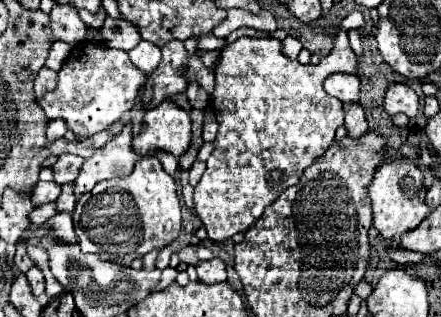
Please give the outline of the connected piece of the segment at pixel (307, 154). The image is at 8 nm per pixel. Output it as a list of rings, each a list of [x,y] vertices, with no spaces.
[[[339,31],[335,49],[323,57],[319,65],[299,65],[297,59],[285,57],[281,53],[281,41],[273,37],[239,37],[235,43],[223,47],[219,63],[215,65],[215,91],[211,93],[211,109],[215,111],[219,133],[213,143],[213,153],[207,159],[207,169],[193,193],[197,215],[213,243],[247,231],[263,215],[265,207],[287,187],[297,185],[303,171],[325,153],[335,139],[337,127],[343,123],[343,103],[323,91],[323,81],[331,73],[355,73],[355,69],[357,57],[349,47],[345,31]]]

